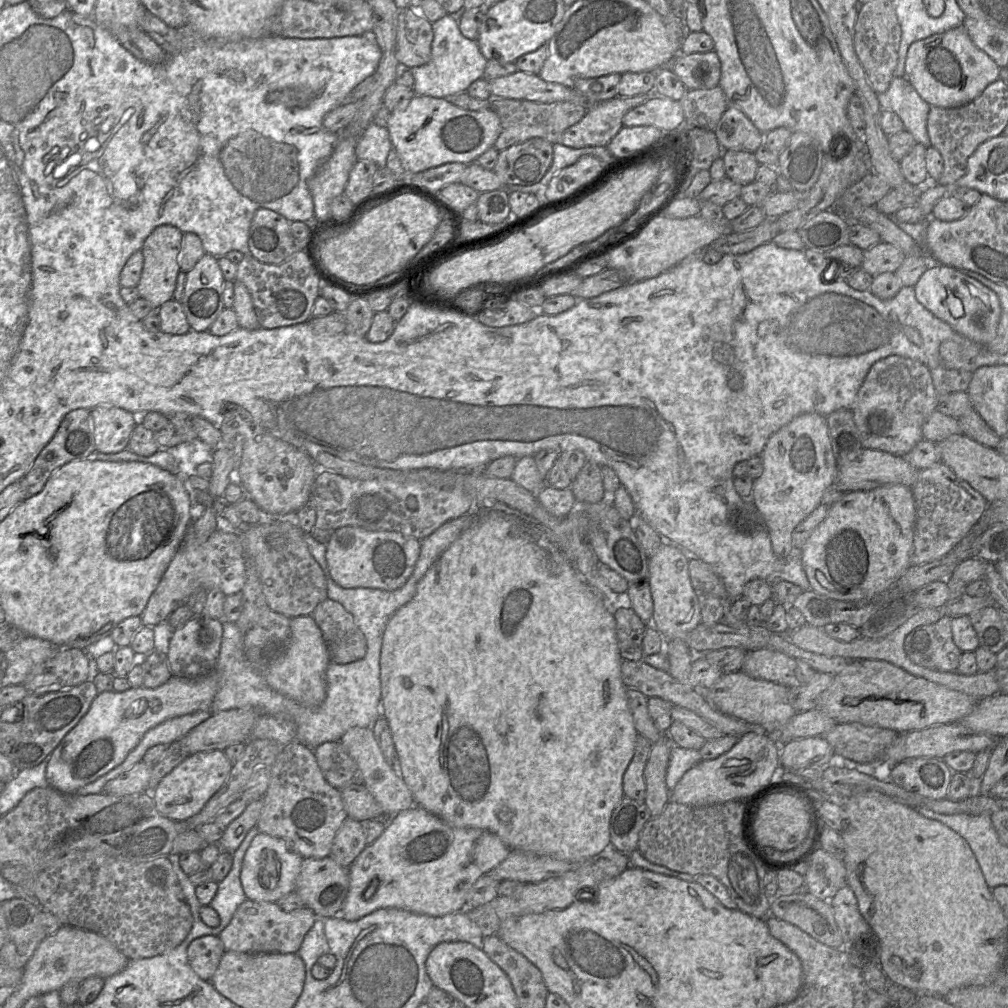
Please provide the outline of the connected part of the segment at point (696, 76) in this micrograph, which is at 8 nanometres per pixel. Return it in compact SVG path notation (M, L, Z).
M714 50L679 53L672 61L671 70L680 78L687 90L709 89L719 85L721 63Z

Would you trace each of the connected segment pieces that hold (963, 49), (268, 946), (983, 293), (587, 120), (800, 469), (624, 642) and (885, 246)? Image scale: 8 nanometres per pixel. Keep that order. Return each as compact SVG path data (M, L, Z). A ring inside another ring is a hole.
M959 25L910 44L905 60L905 77L918 94L931 106L951 108L963 106L978 97L985 88L1000 78L1000 67L971 40L965 26Z
M245 900L234 912L229 924L218 935L226 951L240 953L297 953L307 932L318 917L307 908L291 912L282 910L277 903Z
M932 263L914 286L917 301L934 316L946 322L958 334L982 345L989 344L997 334L997 327L1001 316L1000 301L996 293L967 276L952 266ZM947 297L959 298L963 306L963 314L955 317L948 309ZM976 317L981 317L976 323Z
M651 94L615 97L591 104L584 117L567 128L559 137L559 144L570 148L606 147L623 127L622 119L631 109L645 103Z
M817 413L796 416L769 437L760 456L763 472L753 482L752 501L765 521L772 550L781 559L787 558L789 554L792 554L792 558L801 556L802 550L793 545L792 532L820 505L825 490L835 482L837 475L837 463L831 447L826 416Z
M618 608L614 612L618 646L622 660L639 661L644 657L643 637L647 628L632 608Z
M881 241L864 251L861 269L873 277L894 272L900 267L906 255L896 246Z

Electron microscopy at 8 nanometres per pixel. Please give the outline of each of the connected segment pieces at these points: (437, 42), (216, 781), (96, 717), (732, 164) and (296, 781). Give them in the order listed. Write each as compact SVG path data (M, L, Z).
M446 13L431 25L433 40L430 60L424 65L408 68L414 78L415 95L445 98L449 95L466 92L471 83L483 78L487 60L481 54L477 42L469 40L461 34L456 16Z
M211 750L189 755L164 776L151 792L158 812L175 821L186 821L197 814L226 782L232 764L222 750Z
M215 671L199 678L171 677L166 683L156 688L131 687L123 692L102 692L94 698L88 712L62 739L49 756L46 778L49 786L65 793L73 793L103 776L119 764L134 749L144 734L163 721L193 713L209 711L218 689L218 676Z
M723 150L721 155L726 177L742 185L755 181L759 162L753 152Z
M298 740L282 747L270 766L268 788L257 821L259 832L281 838L302 858L330 856L334 837L348 817L341 792L325 779L313 749Z

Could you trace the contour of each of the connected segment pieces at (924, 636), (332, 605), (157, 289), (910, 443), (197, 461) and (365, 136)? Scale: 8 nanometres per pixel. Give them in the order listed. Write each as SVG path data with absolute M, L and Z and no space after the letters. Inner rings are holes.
M943 614L936 623L921 625L908 633L904 640L907 657L931 670L957 671L963 652L953 641L951 621L952 617Z
M328 598L317 605L311 616L322 631L331 662L347 664L365 657L366 637L340 602Z
M159 225L145 238L140 251L143 254L143 268L136 286L140 298L150 302L154 308L161 307L173 299L177 275L180 272L178 254L182 246L183 232L173 225Z
M901 356L877 361L864 379L852 407L863 449L904 457L923 439L922 426L936 410L937 402L938 393L924 364Z
M195 438L192 441L185 441L171 448L161 448L166 449L177 461L178 473L176 474L181 479L187 479L189 476L196 474L196 468L202 463L210 462L213 464L213 448L208 444Z
M372 122L360 136L355 147L355 154L358 160L370 160L379 168L383 168L391 149L392 144L387 128Z

